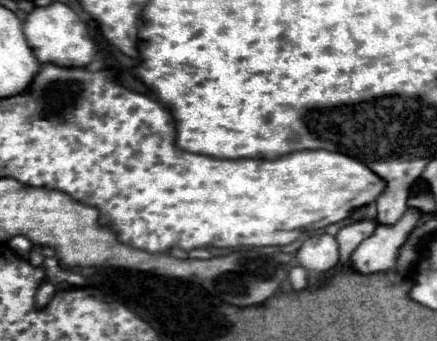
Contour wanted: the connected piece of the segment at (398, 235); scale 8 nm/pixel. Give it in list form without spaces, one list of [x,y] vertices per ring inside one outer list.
[[[407,207],[397,223],[379,225],[377,231],[353,251],[351,267],[365,275],[393,269],[399,247],[405,243],[407,235],[411,233],[419,219],[421,211],[415,207]]]

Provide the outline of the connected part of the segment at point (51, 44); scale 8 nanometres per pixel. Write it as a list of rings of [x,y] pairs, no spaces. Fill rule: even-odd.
[[[53,1],[47,7],[33,7],[33,11],[27,13],[23,21],[23,31],[25,31],[29,47],[33,49],[35,57],[41,63],[55,63],[61,67],[83,67],[93,61],[95,43],[89,37],[87,25],[65,3]]]

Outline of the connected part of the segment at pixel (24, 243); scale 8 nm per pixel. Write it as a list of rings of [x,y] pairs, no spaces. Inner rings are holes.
[[[13,237],[9,241],[9,247],[19,255],[19,257],[25,257],[29,259],[29,253],[33,251],[33,243],[27,239],[27,237]]]

